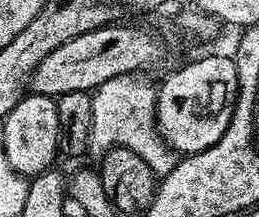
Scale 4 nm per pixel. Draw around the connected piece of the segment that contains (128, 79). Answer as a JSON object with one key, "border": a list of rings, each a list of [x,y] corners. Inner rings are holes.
{"border":[[[124,74],[118,78],[107,80],[92,91],[93,99],[93,136],[94,147],[125,146],[131,152],[143,156],[147,164],[158,176],[164,176],[175,168],[178,155],[170,150],[161,139],[161,131],[157,129],[157,90],[149,82],[140,82],[140,77]]]}

